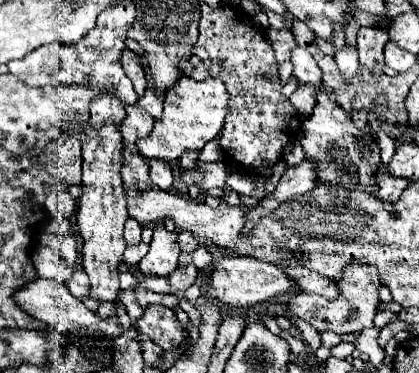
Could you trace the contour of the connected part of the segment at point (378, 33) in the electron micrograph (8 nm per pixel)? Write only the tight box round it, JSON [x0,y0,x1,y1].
[356,28,388,70]

